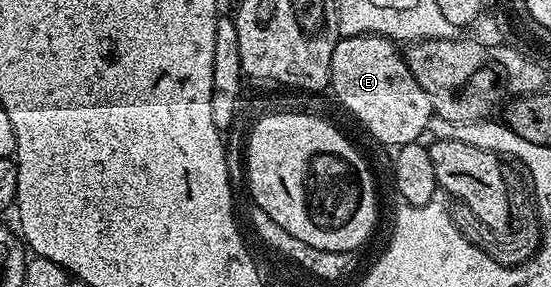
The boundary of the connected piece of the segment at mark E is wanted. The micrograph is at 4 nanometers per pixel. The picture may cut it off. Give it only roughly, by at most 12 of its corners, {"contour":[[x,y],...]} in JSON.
{"contour":[[346,35],[329,87],[382,143],[418,142],[434,116],[384,35]]}

